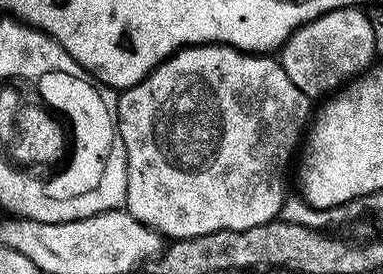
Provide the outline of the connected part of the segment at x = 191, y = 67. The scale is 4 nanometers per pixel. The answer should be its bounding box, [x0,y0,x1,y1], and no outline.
[114,44,313,240]

